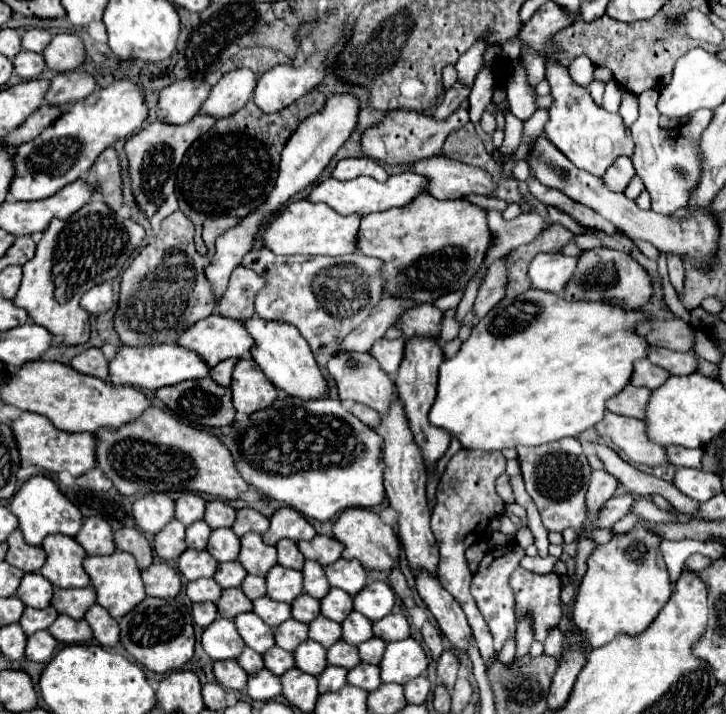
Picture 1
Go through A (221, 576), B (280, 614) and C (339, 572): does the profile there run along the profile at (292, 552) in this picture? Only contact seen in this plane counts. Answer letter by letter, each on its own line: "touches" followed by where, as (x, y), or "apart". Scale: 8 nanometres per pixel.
A: apart
B: apart
C: apart

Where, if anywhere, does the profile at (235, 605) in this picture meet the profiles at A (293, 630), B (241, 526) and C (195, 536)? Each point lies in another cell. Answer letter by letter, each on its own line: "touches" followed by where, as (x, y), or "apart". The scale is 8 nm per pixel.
A: apart
B: apart
C: apart

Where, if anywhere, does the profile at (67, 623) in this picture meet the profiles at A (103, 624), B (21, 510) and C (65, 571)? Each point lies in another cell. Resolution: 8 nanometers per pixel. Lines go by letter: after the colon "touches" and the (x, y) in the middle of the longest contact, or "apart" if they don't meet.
A: touches (90, 627)
B: apart
C: apart

